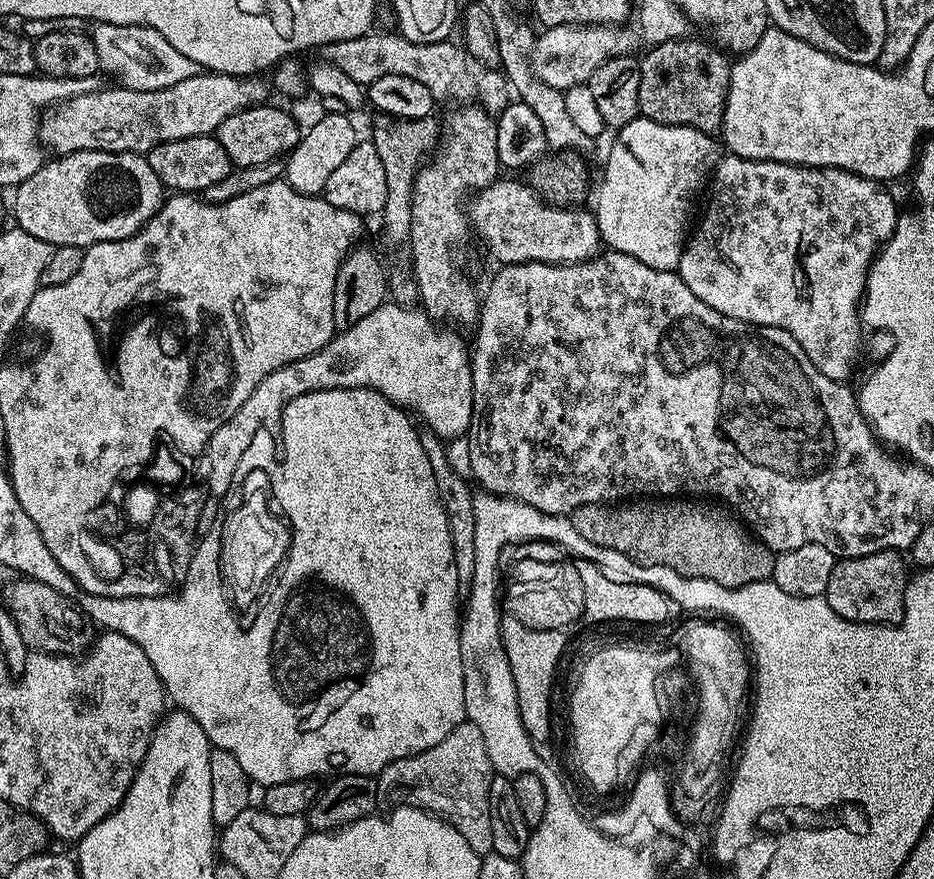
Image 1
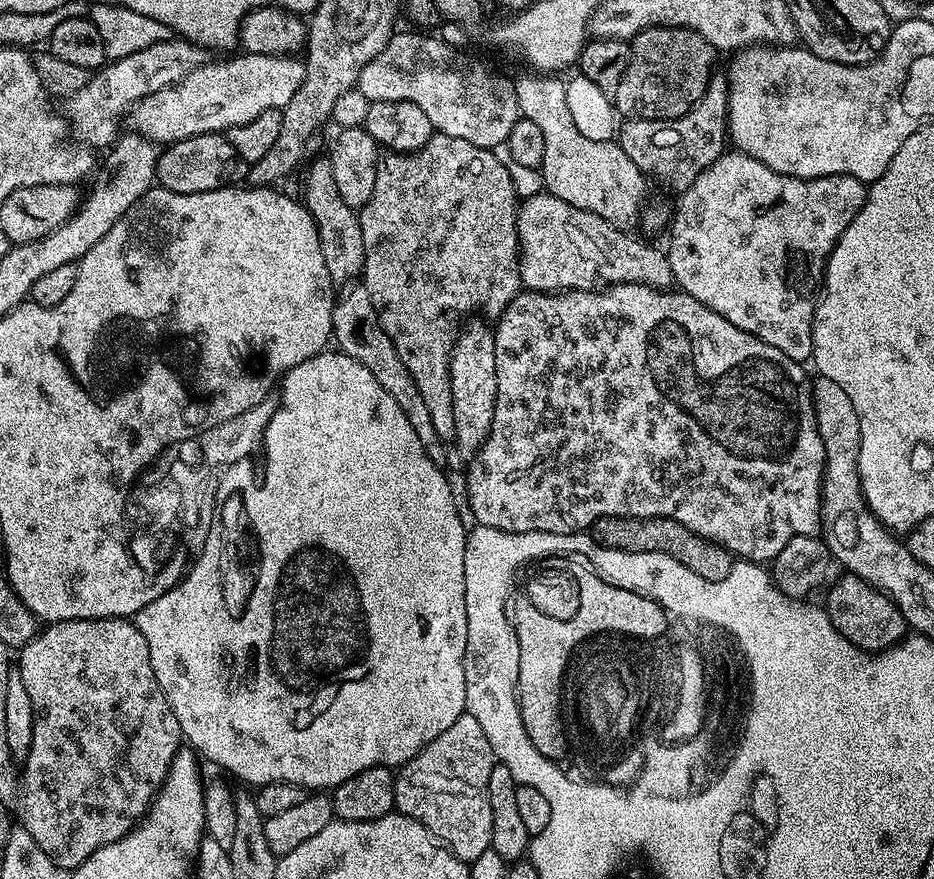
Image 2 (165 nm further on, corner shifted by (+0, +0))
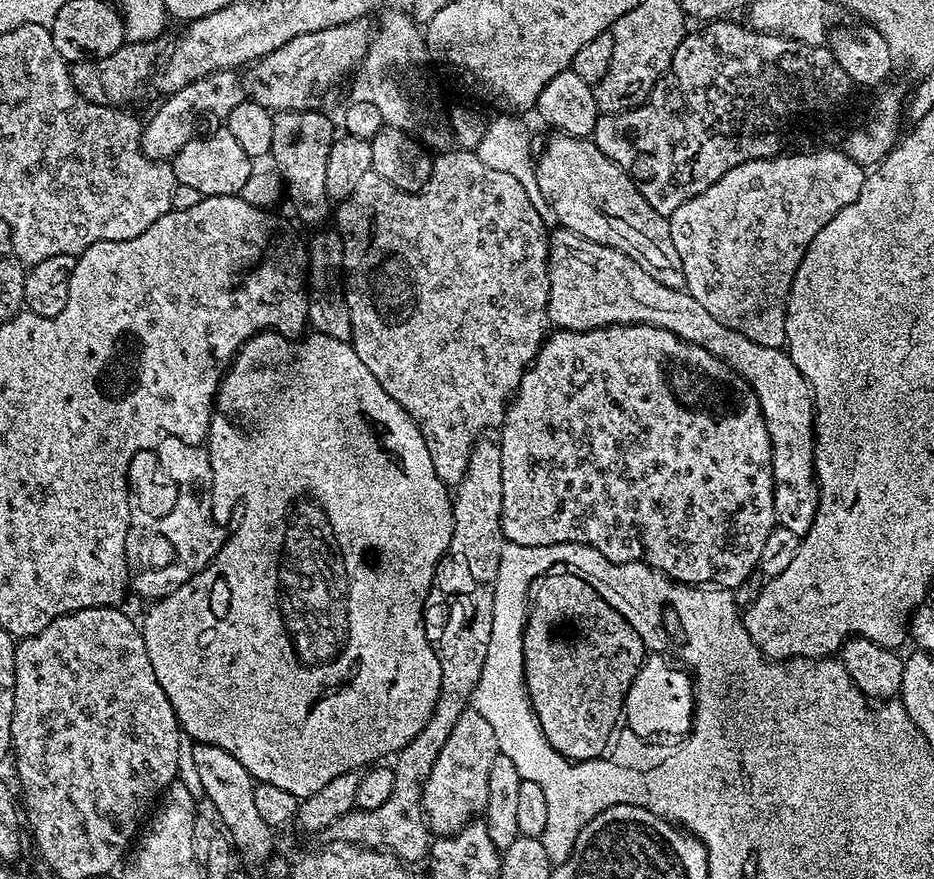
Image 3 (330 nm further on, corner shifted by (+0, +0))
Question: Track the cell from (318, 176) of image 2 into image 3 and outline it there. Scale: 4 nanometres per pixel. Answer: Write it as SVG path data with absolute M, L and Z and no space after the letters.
M321 110L278 112L273 115L274 142L270 153L275 171L286 185L286 196L296 203L296 212L304 224L320 224L329 219L330 197L326 190L326 160L330 146L338 138L332 120Z

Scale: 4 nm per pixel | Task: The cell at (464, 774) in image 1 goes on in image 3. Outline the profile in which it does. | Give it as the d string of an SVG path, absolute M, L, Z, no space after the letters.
M469 706L462 718L458 718L454 730L450 730L450 736L446 738L442 750L438 750L434 770L430 770L430 778L426 778L424 783L424 818L433 837L452 836L456 832L463 832L483 813L490 766L499 755L494 726L490 726L490 722L486 722L486 718L478 714L478 710Z

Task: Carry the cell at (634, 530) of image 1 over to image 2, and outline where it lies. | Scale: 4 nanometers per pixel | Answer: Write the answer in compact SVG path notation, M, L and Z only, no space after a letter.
M633 516L598 518L598 522L592 524L590 535L596 543L607 548L617 548L627 552L670 554L674 558L678 558L678 562L682 562L682 566L694 570L694 574L698 574L698 578L706 578L710 582L718 582L722 578L726 578L726 574L730 574L734 563L731 552L714 542L702 539L698 533L691 532L686 526L668 520L665 516L655 516L649 520Z

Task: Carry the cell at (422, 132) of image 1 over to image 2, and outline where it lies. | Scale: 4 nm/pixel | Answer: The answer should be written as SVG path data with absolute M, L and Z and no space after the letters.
M436 132L426 142L426 146L422 146L416 152L385 151L378 162L378 174L374 174L374 194L370 194L370 202L366 202L366 206L358 212L364 243L362 286L374 302L374 310L382 322L382 330L386 330L390 342L394 344L394 350L398 350L398 358L402 358L402 366L406 366L406 370L410 372L414 386L418 386L422 402L426 402L426 410L430 410L434 430L438 430L441 440L445 442L454 441L454 410L448 381L448 356L452 353L452 343L456 341L458 335L456 319L466 315L467 312L481 312L484 316L499 318L506 310L506 306L510 306L510 302L522 290L518 242L518 210L521 201L517 197L513 169L503 159L500 161L496 155L493 149L479 148L474 146L474 142L465 142L462 138L450 138L441 132Z

